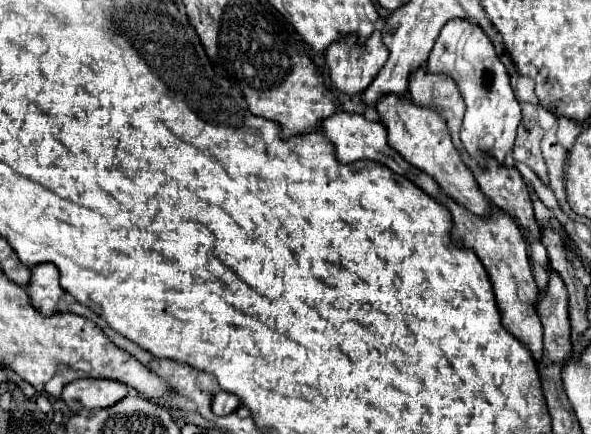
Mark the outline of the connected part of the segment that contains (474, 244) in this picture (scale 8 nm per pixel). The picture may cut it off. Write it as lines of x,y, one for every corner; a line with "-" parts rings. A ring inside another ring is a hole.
441,196
441,202
451,210
451,216
453,216
453,240
471,248
477,254
477,258
483,262
483,266
491,278
495,300
497,300
497,306
501,312
501,324
519,342
523,342
529,348
533,360
539,364
543,358
543,326
537,316
539,290
535,286
531,264
525,254
527,244
525,244
517,224
513,224
513,220
509,220
505,216
505,212
501,212
499,208
493,208
489,218
477,218
467,208
459,206
457,202
453,202
447,196

